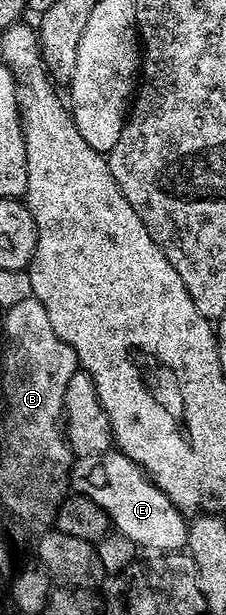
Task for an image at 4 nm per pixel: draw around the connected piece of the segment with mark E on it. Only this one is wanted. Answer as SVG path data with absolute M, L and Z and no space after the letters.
M118 449L104 450L102 454L84 454L74 459L69 486L72 491L101 507L107 517L111 519L114 529L122 537L128 538L136 547L144 546L147 552L179 552L186 547L189 522L184 511L179 510L152 478L140 468L129 456L125 456Z

